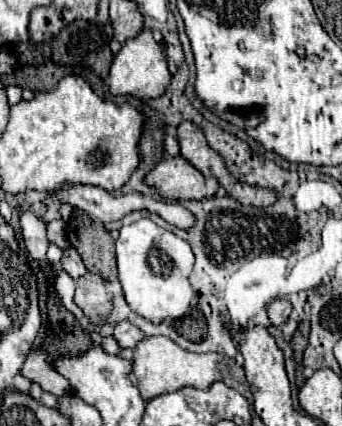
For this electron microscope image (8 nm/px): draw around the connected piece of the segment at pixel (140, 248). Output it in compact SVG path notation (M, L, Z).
M149 217L123 225L117 239L117 269L129 307L153 325L165 319L181 319L193 299L189 285L193 259L193 251L185 239L159 227Z

